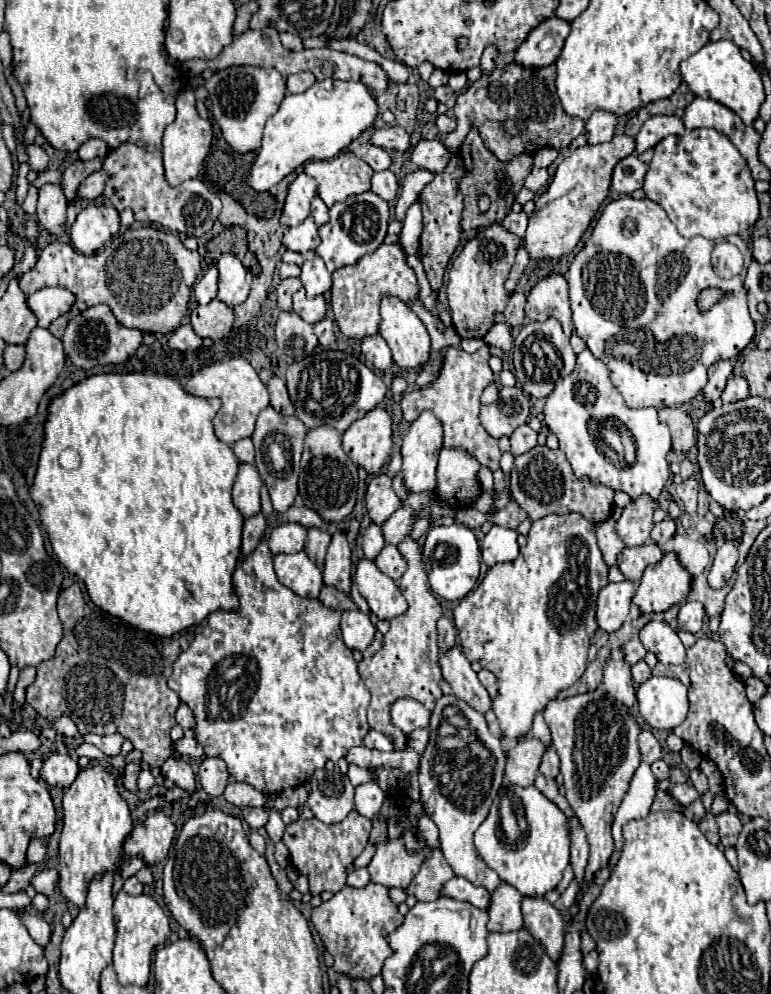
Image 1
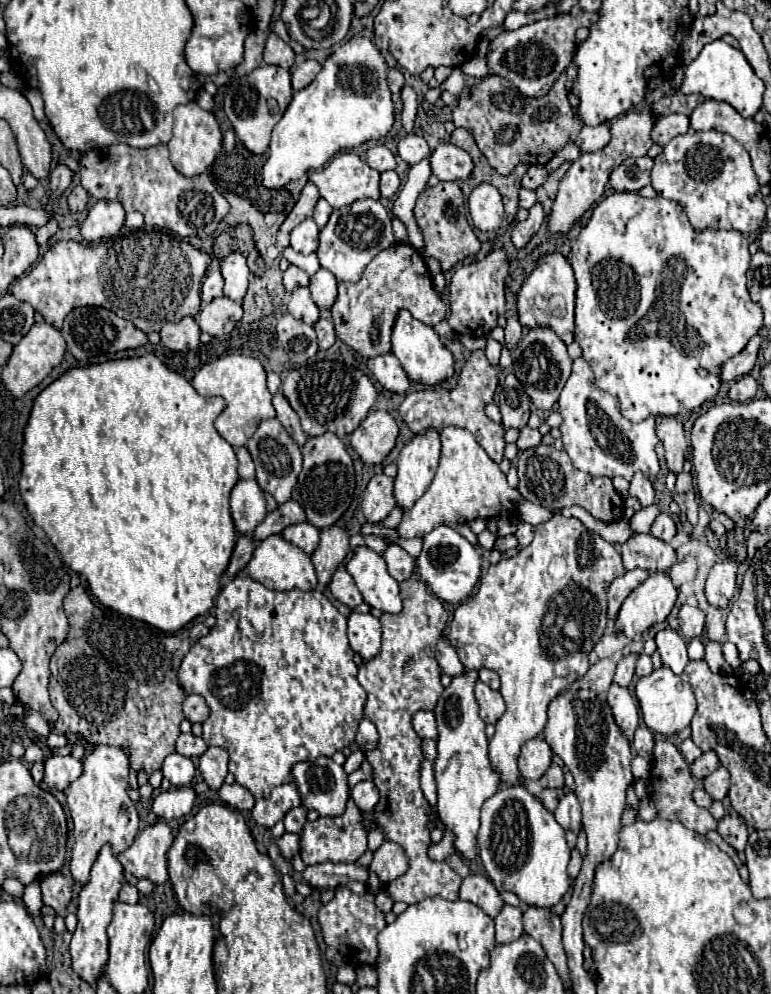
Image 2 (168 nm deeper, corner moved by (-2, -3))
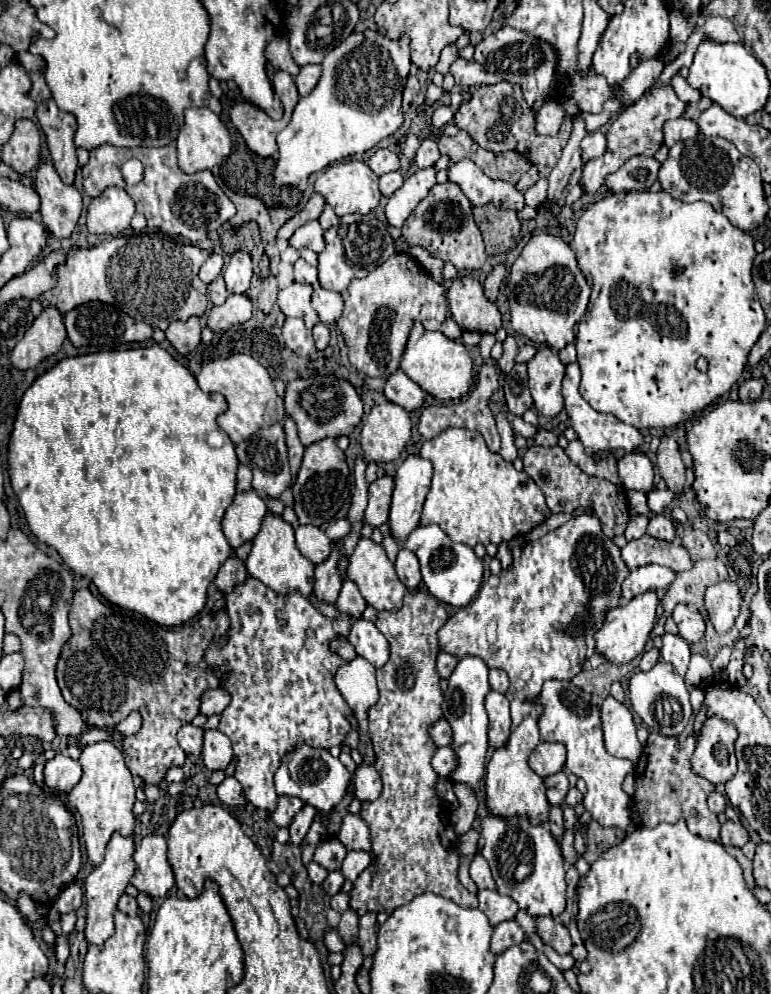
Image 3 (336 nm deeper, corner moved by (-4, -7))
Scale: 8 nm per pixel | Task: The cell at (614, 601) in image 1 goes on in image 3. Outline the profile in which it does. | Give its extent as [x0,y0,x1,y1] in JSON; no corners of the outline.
[620,564,676,604]

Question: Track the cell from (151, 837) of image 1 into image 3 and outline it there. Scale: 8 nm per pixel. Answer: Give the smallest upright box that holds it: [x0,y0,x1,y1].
[130,836,174,898]

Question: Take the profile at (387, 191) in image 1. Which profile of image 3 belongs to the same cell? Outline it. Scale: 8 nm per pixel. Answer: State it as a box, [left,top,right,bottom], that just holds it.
[380,172,402,196]

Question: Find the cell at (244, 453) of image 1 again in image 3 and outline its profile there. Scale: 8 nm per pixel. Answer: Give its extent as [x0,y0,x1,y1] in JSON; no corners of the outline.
[236,466,252,492]

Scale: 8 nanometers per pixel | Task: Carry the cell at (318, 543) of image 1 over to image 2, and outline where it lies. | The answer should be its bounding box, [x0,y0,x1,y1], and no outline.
[312,526,348,586]

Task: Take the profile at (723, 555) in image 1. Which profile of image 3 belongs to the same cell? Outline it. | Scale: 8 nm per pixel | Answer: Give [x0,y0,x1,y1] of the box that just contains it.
[704,580,740,634]

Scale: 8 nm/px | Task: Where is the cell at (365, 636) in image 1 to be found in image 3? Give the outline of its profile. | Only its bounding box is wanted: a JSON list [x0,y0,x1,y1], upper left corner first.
[350,618,390,668]

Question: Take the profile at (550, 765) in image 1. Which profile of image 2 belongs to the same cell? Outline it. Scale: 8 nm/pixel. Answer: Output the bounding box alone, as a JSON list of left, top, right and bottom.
[540,764,564,788]

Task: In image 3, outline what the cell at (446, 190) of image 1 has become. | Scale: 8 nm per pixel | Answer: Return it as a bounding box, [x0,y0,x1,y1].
[394,182,486,272]

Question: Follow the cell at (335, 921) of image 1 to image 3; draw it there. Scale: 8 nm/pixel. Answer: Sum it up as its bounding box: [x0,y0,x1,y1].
[322,870,344,894]

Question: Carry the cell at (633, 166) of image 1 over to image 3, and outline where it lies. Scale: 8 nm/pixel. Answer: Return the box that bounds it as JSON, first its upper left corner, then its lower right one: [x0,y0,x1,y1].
[606,156,660,192]

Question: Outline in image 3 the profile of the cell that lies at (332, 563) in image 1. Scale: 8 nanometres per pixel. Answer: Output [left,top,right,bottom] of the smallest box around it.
[334,578,366,618]

